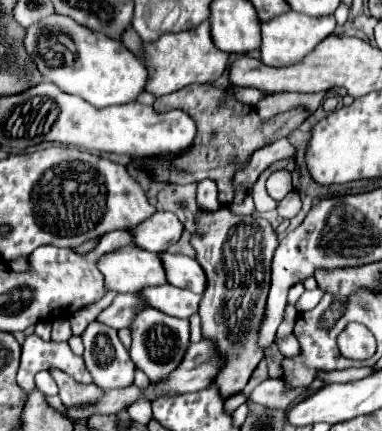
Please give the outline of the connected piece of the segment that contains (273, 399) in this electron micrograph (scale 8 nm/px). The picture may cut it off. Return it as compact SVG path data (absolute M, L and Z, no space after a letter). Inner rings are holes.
M268 378L262 384L258 384L248 400L254 404L262 404L266 408L282 408L286 406L286 402L290 402L290 398L294 398L294 394L302 394L302 390L286 390L282 378Z

